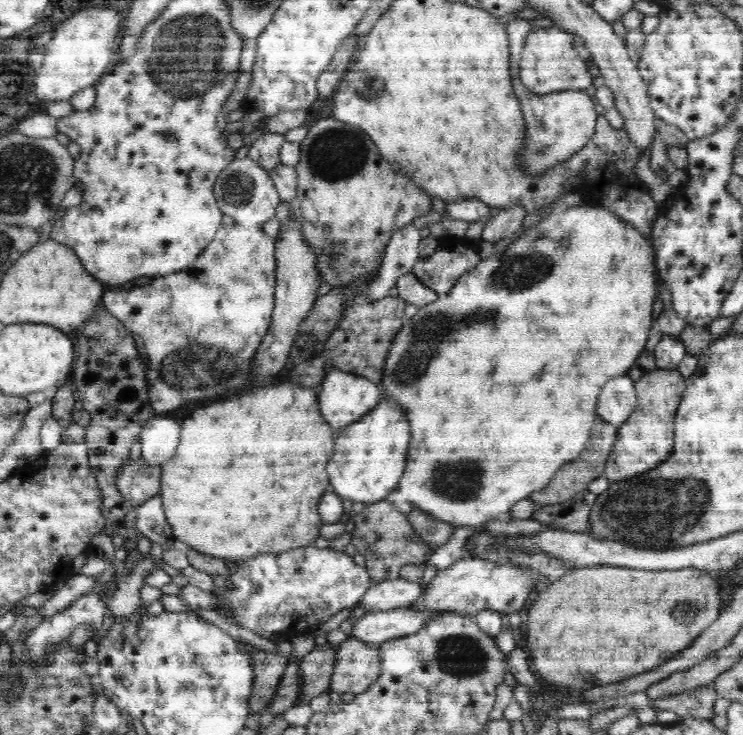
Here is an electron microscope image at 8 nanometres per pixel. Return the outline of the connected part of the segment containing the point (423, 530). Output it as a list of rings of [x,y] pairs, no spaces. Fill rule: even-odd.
[[[414,507],[408,515],[410,525],[416,531],[416,537],[420,537],[424,542],[436,546],[448,542],[453,533],[454,526],[450,523],[441,521],[434,515],[420,512],[418,507]]]

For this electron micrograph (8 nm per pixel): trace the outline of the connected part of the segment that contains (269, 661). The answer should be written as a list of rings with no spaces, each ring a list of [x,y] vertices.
[[[255,650],[255,684],[250,701],[251,713],[266,712],[278,695],[280,679],[288,668],[291,657]]]

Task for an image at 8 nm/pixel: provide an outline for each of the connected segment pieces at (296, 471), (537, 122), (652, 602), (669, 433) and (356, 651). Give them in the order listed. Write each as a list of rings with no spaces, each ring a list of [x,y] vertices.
[[[288,381],[278,382],[270,386],[258,386],[256,392],[224,400],[224,404],[210,404],[208,408],[196,408],[192,414],[180,423],[180,442],[176,448],[176,454],[165,460],[161,465],[161,490],[160,497],[163,502],[163,509],[167,518],[167,523],[172,529],[173,536],[178,545],[189,546],[192,550],[197,550],[200,554],[221,558],[228,562],[246,562],[247,560],[258,558],[260,555],[280,555],[286,551],[298,550],[299,548],[312,547],[314,540],[320,536],[320,526],[325,522],[320,520],[318,514],[318,504],[320,498],[326,490],[334,491],[332,484],[328,482],[328,472],[326,464],[330,462],[334,454],[334,438],[332,438],[332,428],[323,420],[317,404],[316,392],[318,389],[301,387]]]
[[[520,80],[516,82],[515,95],[520,96],[520,104],[524,104],[524,120],[528,120],[527,132],[532,132],[532,136],[528,136],[528,152],[524,154],[528,172],[544,172],[544,168],[552,168],[556,160],[569,159],[589,143],[598,119],[594,97],[582,91],[560,91],[538,96],[520,84]]]
[[[608,565],[575,568],[570,572],[564,573],[564,576],[561,576],[556,582],[547,585],[543,589],[538,591],[538,594],[534,594],[534,601],[530,606],[530,610],[525,610],[528,615],[528,618],[526,618],[526,624],[528,624],[528,652],[530,652],[532,658],[536,658],[534,660],[534,668],[540,672],[542,679],[550,682],[551,685],[564,686],[564,690],[571,690],[572,692],[622,683],[623,680],[628,680],[632,676],[642,675],[643,672],[648,672],[652,668],[662,666],[663,662],[670,660],[681,650],[690,647],[699,638],[702,631],[719,618],[719,614],[722,611],[722,594],[719,581],[712,576],[711,571],[692,567],[680,570],[648,570],[648,572],[642,569]]]
[[[655,369],[635,382],[637,403],[628,420],[617,428],[611,456],[603,474],[612,483],[638,478],[656,468],[674,448],[674,424],[679,401],[686,390],[685,377],[677,369]]]
[[[348,638],[337,646],[336,656],[334,656],[334,670],[332,670],[329,688],[331,692],[342,695],[345,692],[360,695],[370,689],[379,679],[381,672],[380,645],[378,643],[365,643],[358,639]]]

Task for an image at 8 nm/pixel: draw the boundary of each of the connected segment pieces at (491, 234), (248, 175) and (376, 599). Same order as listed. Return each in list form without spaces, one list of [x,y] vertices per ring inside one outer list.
[[[521,207],[499,210],[496,216],[485,224],[481,239],[494,245],[504,238],[512,237],[523,226],[526,215],[527,212]]]
[[[250,157],[235,159],[230,166],[220,172],[214,188],[215,197],[224,215],[234,219],[237,226],[261,227],[276,218],[276,208],[282,201],[268,171]]]
[[[401,577],[386,579],[374,582],[359,604],[362,604],[361,608],[365,608],[367,612],[409,608],[410,604],[420,600],[424,590],[426,585],[423,582],[409,581]]]

